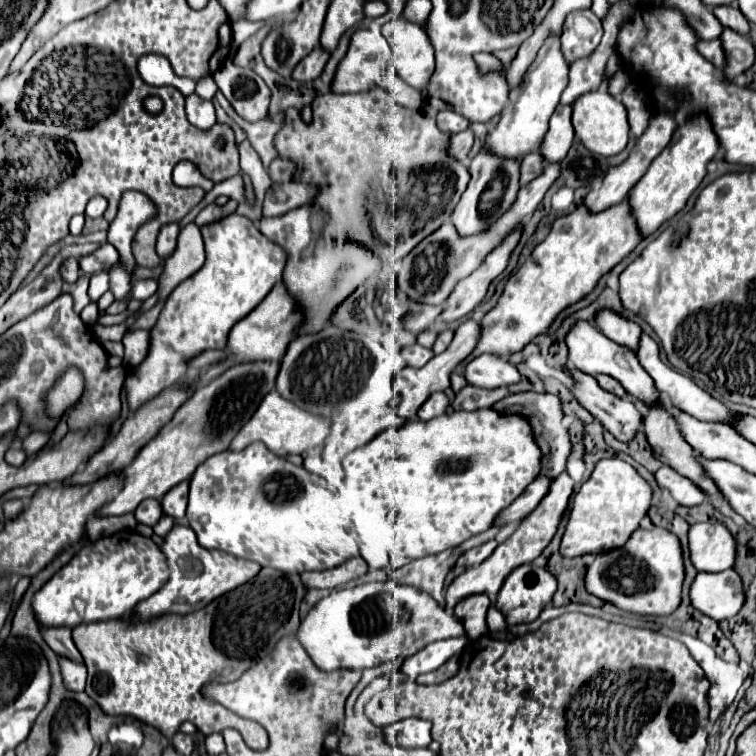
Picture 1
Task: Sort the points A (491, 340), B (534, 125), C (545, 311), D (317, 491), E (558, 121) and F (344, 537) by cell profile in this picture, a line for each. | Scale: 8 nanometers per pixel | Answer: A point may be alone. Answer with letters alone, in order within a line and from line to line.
A C
B
D F
E

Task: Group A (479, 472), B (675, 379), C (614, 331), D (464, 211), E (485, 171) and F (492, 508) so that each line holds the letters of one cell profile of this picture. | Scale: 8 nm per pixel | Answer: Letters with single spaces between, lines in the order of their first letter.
A F
B
C
D E

